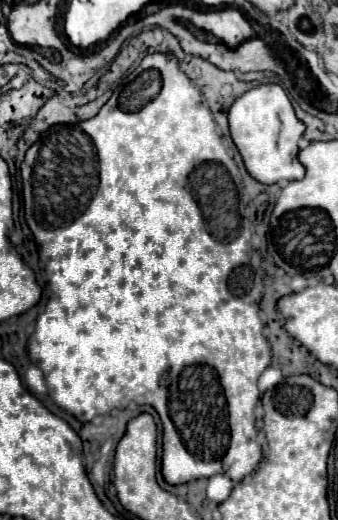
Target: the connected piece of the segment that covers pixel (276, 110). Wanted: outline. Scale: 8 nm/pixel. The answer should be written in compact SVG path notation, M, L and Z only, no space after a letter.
M260 84L234 100L228 110L230 136L252 178L262 184L278 184L304 178L304 166L298 162L298 140L304 124L296 118L286 92L278 84Z

